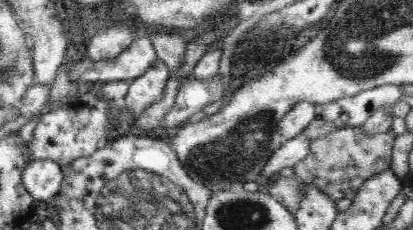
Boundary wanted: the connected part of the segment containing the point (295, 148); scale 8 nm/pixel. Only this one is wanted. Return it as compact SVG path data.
M299 134L293 139L280 141L281 147L273 151L267 165L261 171L261 175L265 175L270 179L277 176L281 169L285 169L285 167L293 168L299 161L303 161L309 155L311 140L307 136L303 136L303 134Z

